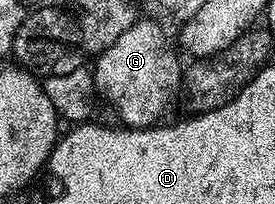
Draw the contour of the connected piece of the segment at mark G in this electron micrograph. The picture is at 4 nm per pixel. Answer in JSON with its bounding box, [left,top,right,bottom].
[94,16,182,128]

